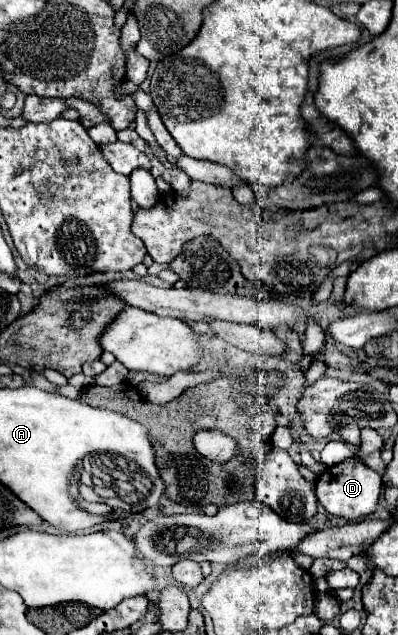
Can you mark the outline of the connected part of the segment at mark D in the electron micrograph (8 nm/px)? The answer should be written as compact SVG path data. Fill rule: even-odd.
M348 457L342 463L328 467L316 479L318 503L322 503L330 515L346 521L360 521L364 515L374 513L380 491L382 491L382 477L374 469L370 469L366 463L362 463L358 457Z

